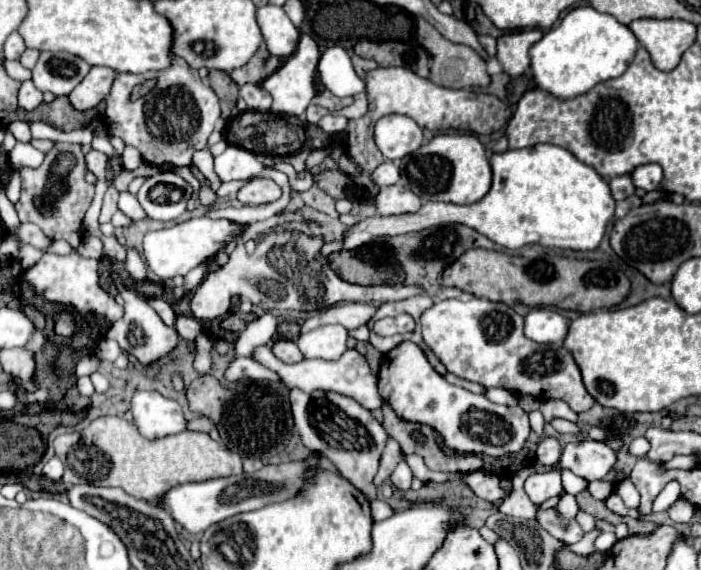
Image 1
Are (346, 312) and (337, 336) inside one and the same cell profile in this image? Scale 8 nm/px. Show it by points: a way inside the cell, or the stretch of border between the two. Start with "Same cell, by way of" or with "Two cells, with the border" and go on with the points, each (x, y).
Two cells, with the border (300, 334), (308, 333), (309, 331), (316, 329), (317, 327), (332, 324), (342, 325), (343, 327), (345, 327), (345, 329), (348, 329), (348, 332)

